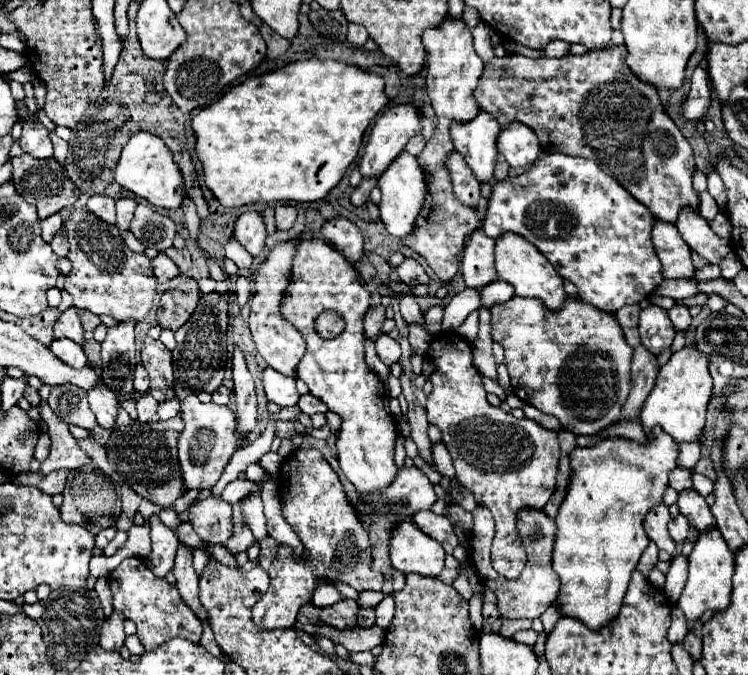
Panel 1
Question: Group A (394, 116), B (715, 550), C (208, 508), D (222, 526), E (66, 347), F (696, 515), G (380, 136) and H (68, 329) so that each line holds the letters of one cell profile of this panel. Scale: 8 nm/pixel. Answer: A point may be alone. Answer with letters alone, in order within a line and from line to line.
A G
B
C D
E
F
H

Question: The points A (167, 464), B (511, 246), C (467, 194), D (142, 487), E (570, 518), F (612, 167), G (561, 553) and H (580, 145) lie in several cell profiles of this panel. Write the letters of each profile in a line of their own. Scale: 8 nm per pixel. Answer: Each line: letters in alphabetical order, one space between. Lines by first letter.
A D
B
C
E G
F H

